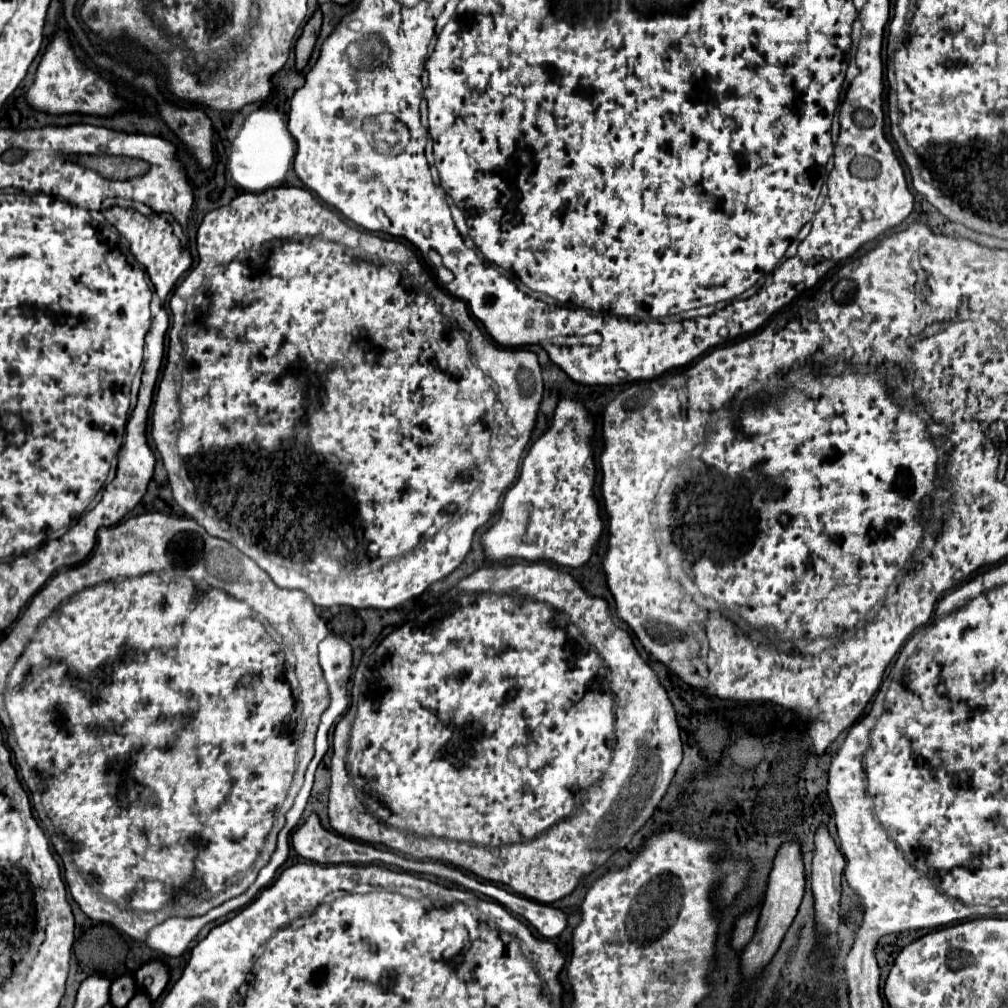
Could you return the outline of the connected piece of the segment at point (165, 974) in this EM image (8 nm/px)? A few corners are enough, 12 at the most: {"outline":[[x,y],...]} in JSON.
{"outline":[[153,959],[135,973],[151,999],[169,983],[169,967]]}

